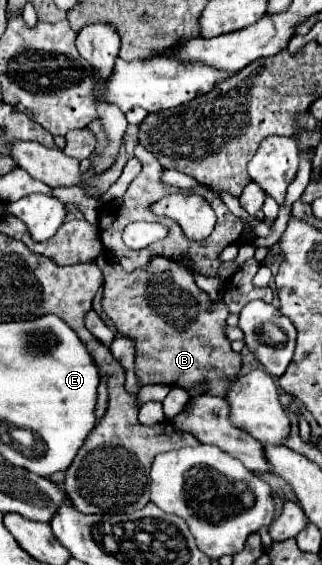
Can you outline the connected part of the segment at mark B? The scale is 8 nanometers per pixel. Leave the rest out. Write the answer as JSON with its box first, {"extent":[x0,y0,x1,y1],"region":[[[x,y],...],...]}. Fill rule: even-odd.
{"extent":[96,248,242,396],"region":[[[102,248],[96,264],[104,274],[104,312],[110,316],[118,332],[136,340],[136,376],[140,378],[140,384],[168,384],[180,388],[206,384],[208,394],[226,396],[230,382],[240,374],[242,368],[240,354],[230,348],[230,340],[224,334],[228,318],[226,304],[212,302],[206,292],[198,290],[194,274],[184,264],[164,256],[152,256],[146,268],[124,272],[124,268],[116,264],[114,254]]]}

